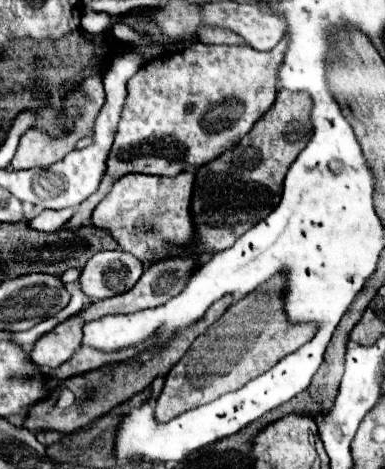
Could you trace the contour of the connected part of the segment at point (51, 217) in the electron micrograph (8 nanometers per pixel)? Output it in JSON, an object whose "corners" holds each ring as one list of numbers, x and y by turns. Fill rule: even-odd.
{"corners":[[65,208,65,210,43,210,39,216,35,216,29,226,35,230,43,232,53,232,63,228,69,218,73,216,73,208]]}

